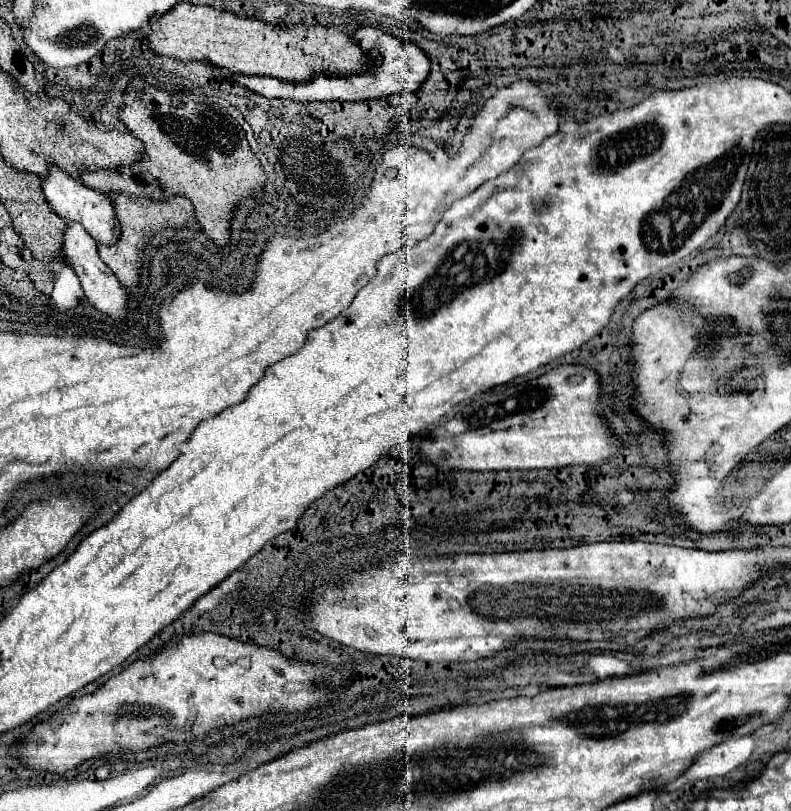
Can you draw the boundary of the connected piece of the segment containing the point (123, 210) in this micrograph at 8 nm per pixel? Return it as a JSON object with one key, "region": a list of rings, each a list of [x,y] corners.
{"region":[[[112,196],[112,198],[114,198],[112,202],[114,202],[116,218],[120,220],[121,236],[118,244],[114,246],[98,246],[98,252],[100,252],[100,258],[106,262],[106,266],[114,272],[120,284],[126,290],[130,290],[130,288],[138,288],[140,284],[140,266],[142,266],[140,261],[149,238],[164,228],[172,228],[172,230],[188,228],[188,218],[194,216],[194,210],[192,210],[192,204],[184,196],[176,196],[174,206],[170,202],[130,200],[126,196]]]}

